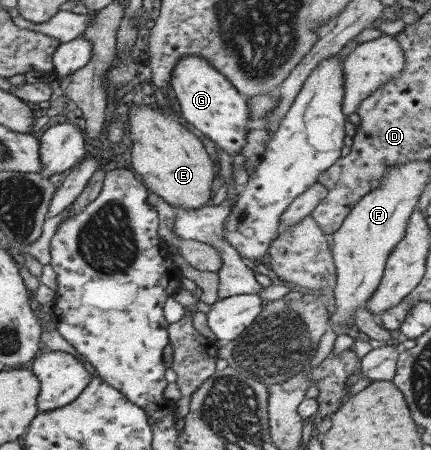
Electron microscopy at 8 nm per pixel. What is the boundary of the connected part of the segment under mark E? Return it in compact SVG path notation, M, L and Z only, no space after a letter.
M128 101L127 125L133 143L129 167L143 185L169 205L199 209L210 201L217 187L217 172L203 144L188 125L179 123L173 110L160 112L156 107Z

